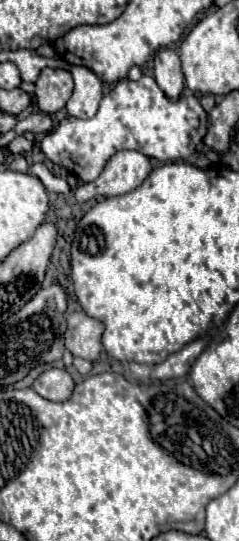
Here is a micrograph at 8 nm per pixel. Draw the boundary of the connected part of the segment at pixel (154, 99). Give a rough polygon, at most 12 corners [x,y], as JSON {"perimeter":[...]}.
{"perimeter":[[122,79],[92,119],[66,117],[42,153],[88,183],[134,149],[188,159],[208,131],[196,95]]}

